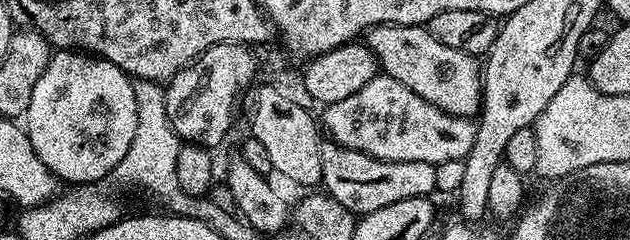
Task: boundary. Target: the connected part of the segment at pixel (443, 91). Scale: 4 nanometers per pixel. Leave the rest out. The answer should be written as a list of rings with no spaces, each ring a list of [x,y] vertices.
[[[383,23],[367,31],[366,42],[383,74],[389,75],[394,81],[402,81],[406,89],[418,93],[418,97],[430,101],[430,105],[438,105],[438,109],[446,113],[454,113],[458,117],[479,116],[482,98],[482,63],[477,56],[466,53],[462,49],[450,49],[450,45],[442,45],[442,41],[435,39],[424,25],[407,27]]]

